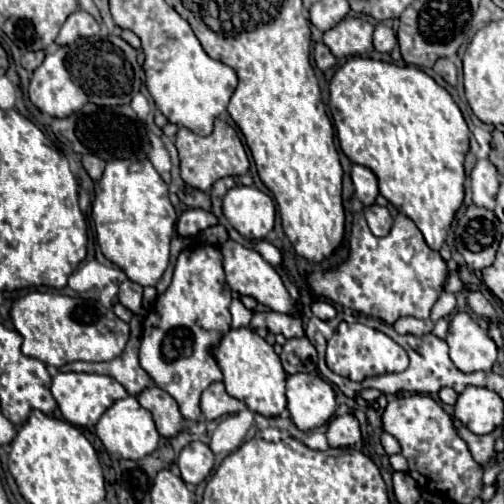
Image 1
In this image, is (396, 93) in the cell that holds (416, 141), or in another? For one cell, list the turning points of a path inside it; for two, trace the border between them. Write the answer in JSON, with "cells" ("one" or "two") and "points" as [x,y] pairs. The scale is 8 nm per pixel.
{"cells":"one","points":[[413,139],[416,122],[423,114]]}

